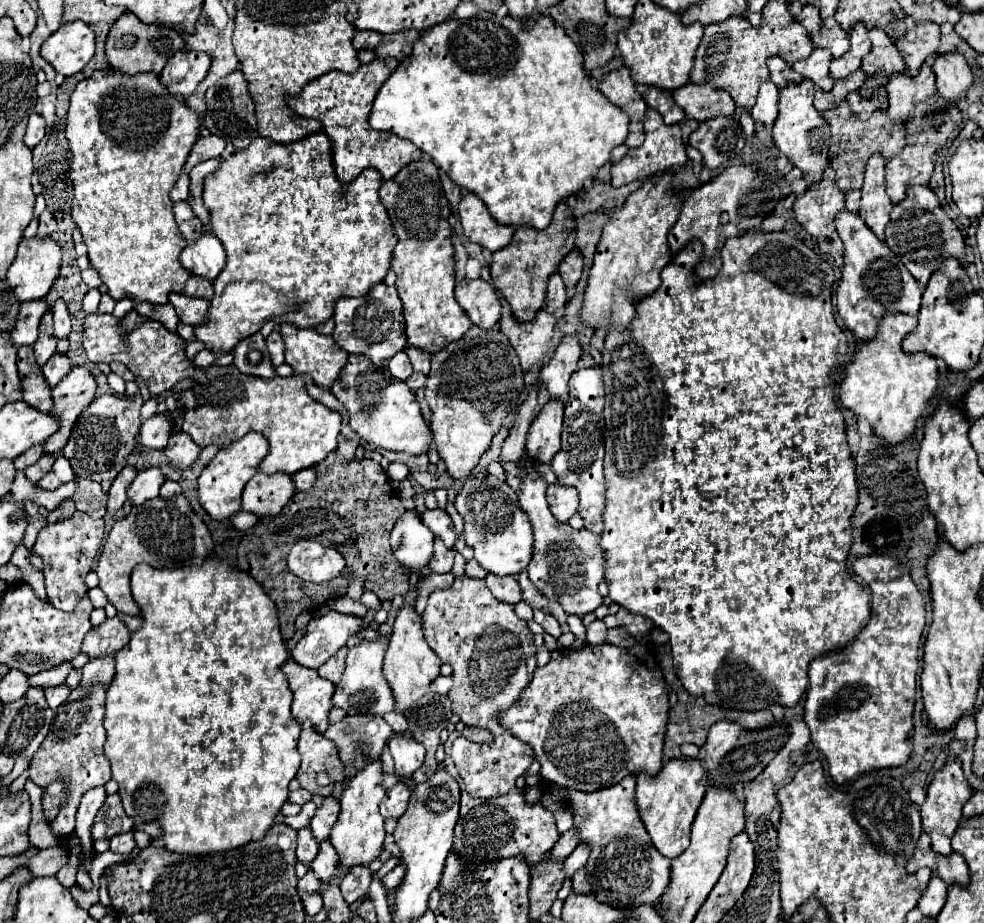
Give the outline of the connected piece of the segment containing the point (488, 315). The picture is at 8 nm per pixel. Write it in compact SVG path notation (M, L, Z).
M462 280L456 284L456 300L468 318L480 328L492 328L502 316L494 288L484 280Z

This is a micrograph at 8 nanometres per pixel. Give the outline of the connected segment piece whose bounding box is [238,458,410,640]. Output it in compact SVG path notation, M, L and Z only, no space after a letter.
M324 460L314 466L316 482L312 490L296 492L290 502L276 516L264 516L254 528L250 528L238 546L238 568L252 574L254 580L264 588L264 592L276 602L280 616L280 632L284 640L290 640L296 632L294 620L304 610L314 610L326 600L342 596L348 588L348 578L338 576L326 584L304 582L290 574L286 566L288 550L300 538L312 538L324 546L334 546L342 550L354 576L364 576L366 590L378 594L378 598L392 600L396 594L406 594L410 590L408 578L404 578L404 566L392 558L392 548L388 542L390 528L406 512L396 490L390 486L390 478L382 466L374 460L348 460L326 464Z

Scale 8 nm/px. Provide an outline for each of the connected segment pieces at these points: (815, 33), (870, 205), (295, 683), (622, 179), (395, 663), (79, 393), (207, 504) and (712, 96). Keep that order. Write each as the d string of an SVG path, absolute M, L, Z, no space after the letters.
M802 6L802 12L798 14L796 20L810 30L816 48L828 48L834 58L842 56L848 50L850 46L848 32L842 30L834 18L822 20L816 6Z
M878 152L868 160L860 202L860 218L880 240L884 240L884 228L892 212L892 200L884 192L884 164L886 160Z
M292 658L286 660L282 670L294 692L292 716L300 724L310 720L318 732L324 732L328 728L328 714L332 710L332 694L336 692L336 686L330 680L320 678L316 670L304 668Z
M648 108L646 118L644 118L644 130L646 130L644 144L640 148L630 148L618 164L612 164L612 184L626 184L626 182L634 182L634 180L644 180L644 176L664 174L664 172L676 170L678 166L684 166L688 162L678 124L672 124L672 126L664 124L660 112Z
M402 606L398 610L396 622L394 622L394 634L390 638L390 646L384 656L384 676L388 678L394 696L396 696L396 710L402 712L410 704L418 702L426 692L430 682L440 674L440 658L432 648L428 646L424 632L422 632L422 618L416 612L414 606Z
M74 366L70 374L52 390L54 406L50 414L58 418L60 430L52 434L52 438L48 438L48 442L44 444L46 454L58 454L66 446L76 418L80 416L84 406L88 406L94 400L96 388L98 386L86 368Z
M248 432L244 438L224 446L204 468L202 476L198 478L198 500L202 508L214 518L214 520L230 520L240 510L240 496L244 484L258 472L260 462L264 460L264 454L268 454L268 440L258 432Z
M690 82L688 86L674 90L672 96L676 104L686 112L686 116L698 122L704 122L716 116L732 116L736 108L728 92L720 90L718 86L708 86L708 82L704 84Z

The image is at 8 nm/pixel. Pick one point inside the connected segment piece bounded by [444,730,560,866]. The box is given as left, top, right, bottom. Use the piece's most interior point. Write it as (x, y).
(507, 825)

